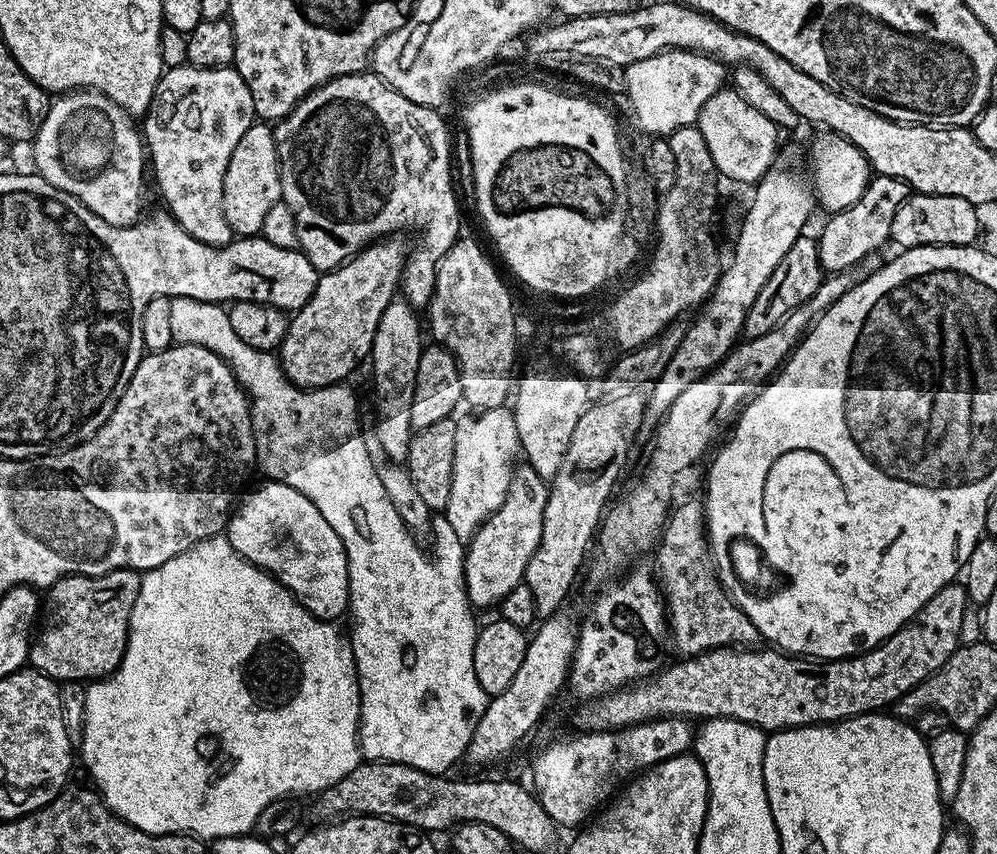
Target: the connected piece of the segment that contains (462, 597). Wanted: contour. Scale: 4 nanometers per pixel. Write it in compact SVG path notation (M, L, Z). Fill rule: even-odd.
M177 296L171 301L172 305L167 305L166 311L170 314L171 329L173 330L173 341L181 344L197 344L206 350L222 357L236 376L236 381L241 388L248 393L248 399L252 406L252 415L255 423L268 424L268 433L257 435L256 450L259 459L264 464L265 477L268 480L277 480L286 486L294 486L334 526L334 534L342 542L346 550L348 559L348 603L350 605L350 617L352 616L352 632L350 631L350 643L352 645L352 660L356 664L356 681L360 684L360 754L365 761L370 760L389 760L395 764L405 764L414 766L423 772L435 772L437 774L451 773L451 768L459 760L465 759L468 751L468 743L486 710L490 697L478 686L478 678L474 678L474 642L478 631L478 623L472 615L474 609L468 602L468 587L464 585L464 553L466 551L465 541L454 534L450 522L442 514L437 515L432 521L432 539L436 557L428 560L428 556L423 547L416 543L416 539L406 530L402 518L398 518L398 510L394 510L394 502L386 494L386 490L380 481L377 461L372 461L372 456L368 453L368 448L364 445L364 440L356 436L356 396L347 388L348 384L341 382L328 385L325 388L300 388L288 380L286 374L280 367L279 359L272 352L254 350L254 346L246 346L238 334L234 334L234 326L230 326L230 318L227 311L220 304L212 304L209 300L195 300L189 296Z

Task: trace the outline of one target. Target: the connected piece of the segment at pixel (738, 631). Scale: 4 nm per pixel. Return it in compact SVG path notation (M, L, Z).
M703 503L679 504L669 511L654 548L654 575L664 594L671 643L676 643L684 658L715 648L755 649L762 640L759 630L720 583L708 542Z

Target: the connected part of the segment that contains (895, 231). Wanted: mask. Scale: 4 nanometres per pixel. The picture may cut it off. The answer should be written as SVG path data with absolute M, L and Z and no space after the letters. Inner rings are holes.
M912 194L898 210L898 214L894 214L891 243L900 244L901 249L963 244L972 246L977 243L981 232L976 205L966 202L966 198Z

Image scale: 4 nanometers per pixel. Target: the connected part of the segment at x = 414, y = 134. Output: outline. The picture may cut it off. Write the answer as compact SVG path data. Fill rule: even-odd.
M371 71L355 72L349 76L340 76L322 87L316 88L309 96L305 96L299 104L293 108L291 114L284 117L275 125L276 152L280 155L280 191L282 198L294 210L294 222L298 222L299 251L315 266L317 273L323 274L344 264L352 259L356 253L367 248L369 244L381 239L400 234L403 228L417 228L424 241L420 249L411 253L410 259L404 270L402 281L402 296L413 308L417 310L427 309L432 300L438 268L446 253L461 239L460 232L460 204L456 201L456 192L452 189L452 148L448 145L448 128L444 125L441 113L435 108L423 108L421 104L410 102L402 94L398 94L389 84L384 83L379 76Z

